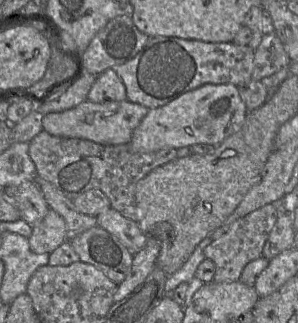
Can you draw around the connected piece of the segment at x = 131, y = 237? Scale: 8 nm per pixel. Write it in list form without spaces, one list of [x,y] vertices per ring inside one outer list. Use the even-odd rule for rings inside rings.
[[[113,208],[102,211],[96,220],[99,227],[115,236],[132,255],[141,251],[148,241],[136,221],[123,217]]]

